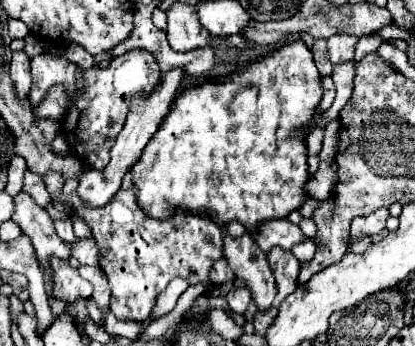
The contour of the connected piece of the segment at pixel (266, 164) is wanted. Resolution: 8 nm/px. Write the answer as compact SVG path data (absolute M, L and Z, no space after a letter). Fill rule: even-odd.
M293 41L285 47L281 47L279 51L259 59L257 63L253 63L249 69L243 69L235 75L229 75L227 79L219 81L219 83L201 83L201 85L191 85L187 91L183 91L177 101L173 103L167 119L163 119L159 131L153 135L153 139L147 143L147 147L143 149L141 159L133 165L131 175L133 175L133 187L137 189L137 203L139 207L151 215L153 219L165 221L171 215L175 215L177 211L187 211L193 215L207 215L213 223L217 225L229 225L231 221L239 221L249 233L255 233L255 227L259 227L259 223L263 221L271 221L271 219L279 219L279 217L287 217L291 211L299 209L305 201L307 201L307 193L303 191L303 183L307 183L309 175L309 165L307 165L307 127L317 111L317 105L321 103L323 97L323 85L321 85L321 75L315 67L313 61L313 53L305 47L303 41Z

